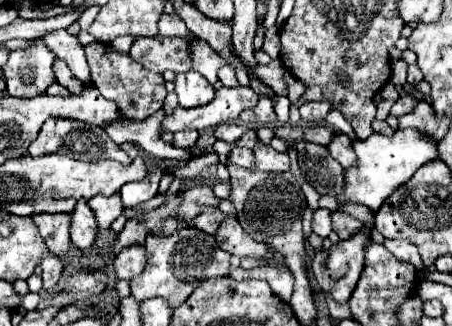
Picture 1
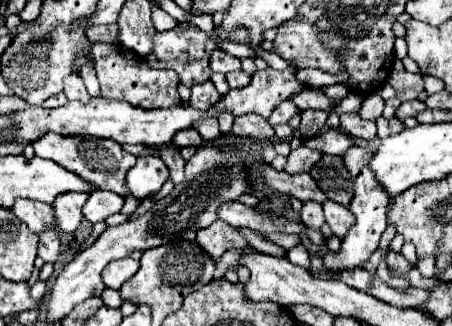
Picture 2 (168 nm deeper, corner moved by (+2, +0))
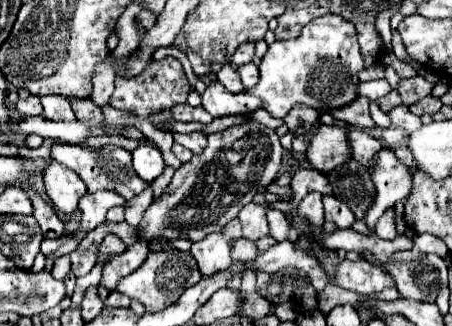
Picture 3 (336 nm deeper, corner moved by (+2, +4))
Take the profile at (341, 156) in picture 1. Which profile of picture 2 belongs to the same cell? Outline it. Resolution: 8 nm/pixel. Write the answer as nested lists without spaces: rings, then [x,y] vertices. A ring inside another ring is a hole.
[[[351,147],[343,161],[345,161],[345,167],[351,171],[353,175],[353,183],[355,183],[355,197],[349,205],[351,213],[355,215],[355,225],[349,229],[349,233],[343,237],[341,241],[341,251],[339,253],[333,253],[333,251],[327,251],[323,255],[323,261],[325,261],[325,267],[329,269],[335,269],[335,271],[343,271],[343,269],[351,269],[351,267],[361,267],[369,257],[371,253],[377,249],[379,245],[379,239],[381,239],[381,233],[385,231],[387,227],[387,209],[389,209],[389,203],[391,199],[387,197],[387,193],[383,193],[383,187],[379,185],[379,181],[375,181],[375,175],[371,173],[369,169],[369,161],[371,161],[371,149],[365,149],[365,147]]]

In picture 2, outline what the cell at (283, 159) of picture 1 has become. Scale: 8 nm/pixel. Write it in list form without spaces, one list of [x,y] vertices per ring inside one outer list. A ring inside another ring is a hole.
[[[301,145],[301,147],[297,147],[297,149],[293,149],[293,151],[289,153],[289,161],[287,161],[285,171],[291,173],[291,175],[293,175],[293,173],[311,171],[313,165],[315,165],[317,161],[321,161],[321,157],[323,157],[323,151],[319,151],[319,149],[309,149],[309,147]]]

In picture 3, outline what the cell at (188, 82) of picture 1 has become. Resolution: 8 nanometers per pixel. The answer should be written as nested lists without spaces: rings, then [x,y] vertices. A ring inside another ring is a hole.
[[[219,81],[207,85],[205,93],[201,95],[203,109],[209,111],[213,117],[223,117],[231,113],[249,113],[251,109],[259,109],[259,99],[251,95],[233,95],[229,93]]]

